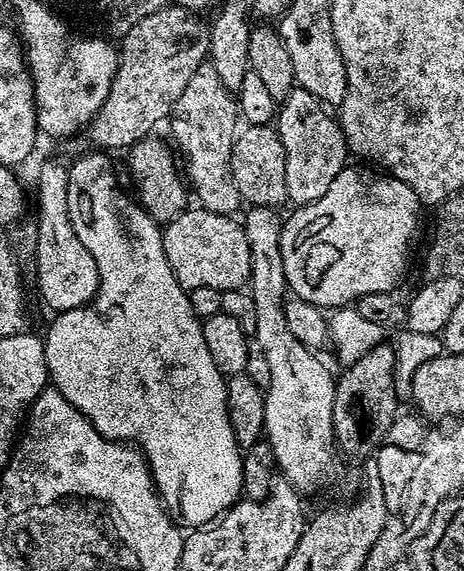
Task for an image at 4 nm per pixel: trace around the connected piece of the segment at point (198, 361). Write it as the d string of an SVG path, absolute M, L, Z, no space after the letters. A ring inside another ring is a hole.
M91 152L95 154L83 154L75 163L67 166L69 176L69 220L73 224L73 232L77 232L77 240L89 248L89 256L97 260L97 272L99 273L99 287L95 293L95 299L81 308L65 310L54 315L55 323L45 333L45 360L47 361L47 377L50 385L61 392L77 412L81 412L101 432L101 436L110 438L113 442L124 444L137 444L144 458L147 459L147 467L151 470L151 479L155 482L155 491L159 493L159 499L167 507L168 514L174 516L184 527L203 528L215 521L219 515L224 514L229 507L240 501L243 485L241 484L241 472L243 471L243 454L235 443L233 428L229 424L229 412L227 411L227 383L225 375L213 364L213 356L209 356L209 348L205 348L205 336L202 325L197 324L195 313L187 299L188 291L173 276L173 268L169 268L169 260L163 251L163 231L160 223L154 222L146 210L139 205L134 197L131 198L119 187L119 178L111 167L111 162L106 153Z

